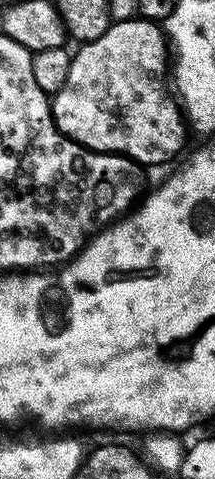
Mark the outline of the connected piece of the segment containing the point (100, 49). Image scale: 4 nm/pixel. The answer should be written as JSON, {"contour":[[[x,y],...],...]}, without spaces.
{"contour":[[[142,18],[116,20],[105,30],[105,34],[101,34],[101,38],[80,43],[76,48],[79,49],[74,49],[69,66],[69,78],[65,78],[65,86],[61,86],[61,90],[54,93],[51,100],[51,113],[60,132],[68,140],[76,140],[82,148],[88,148],[94,152],[115,152],[119,156],[128,156],[130,160],[135,160],[144,166],[163,164],[166,160],[173,159],[182,150],[183,139],[189,136],[189,128],[176,97],[169,91],[169,41],[164,29],[154,20]]]}

